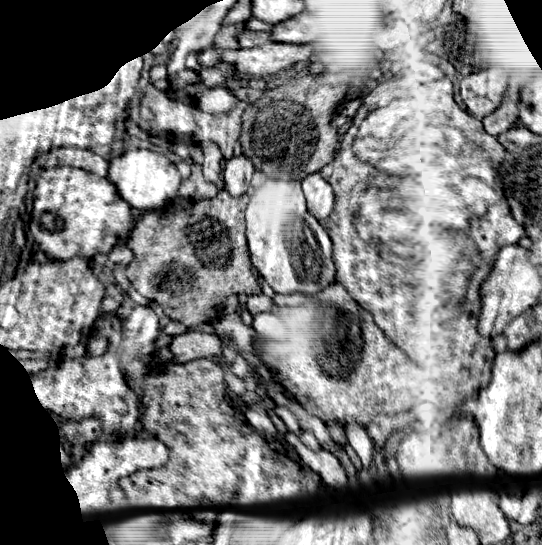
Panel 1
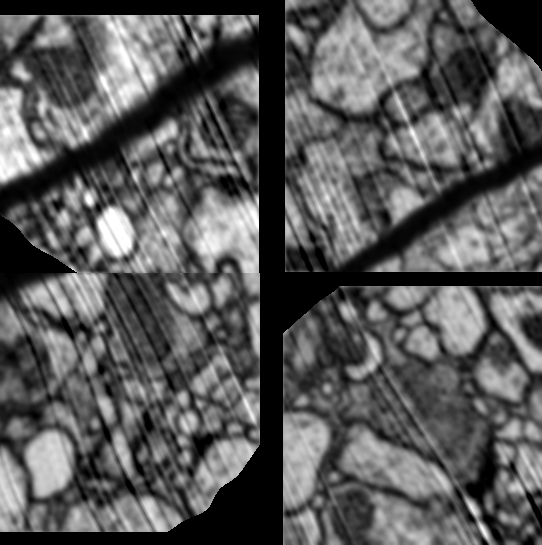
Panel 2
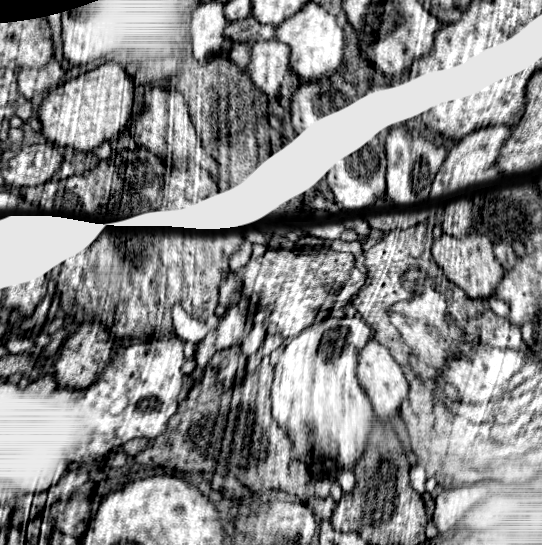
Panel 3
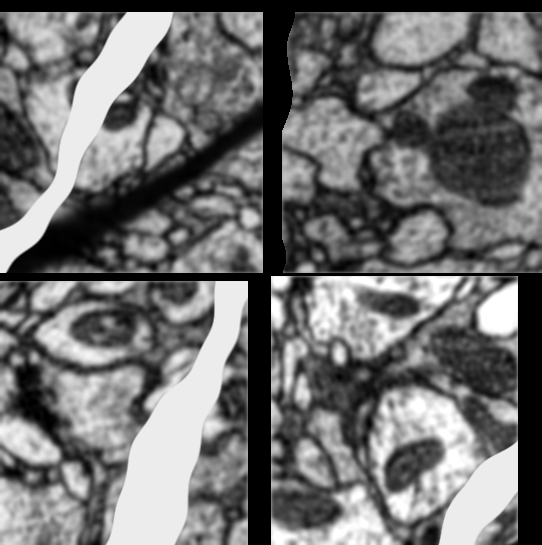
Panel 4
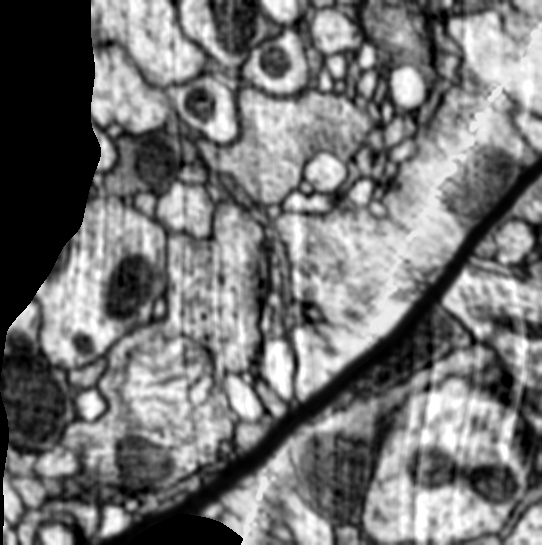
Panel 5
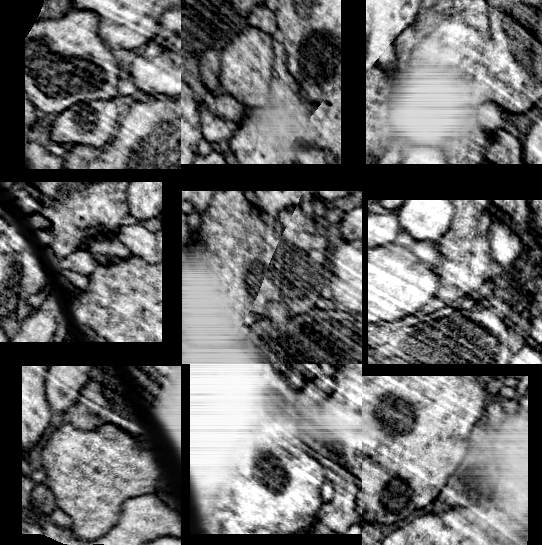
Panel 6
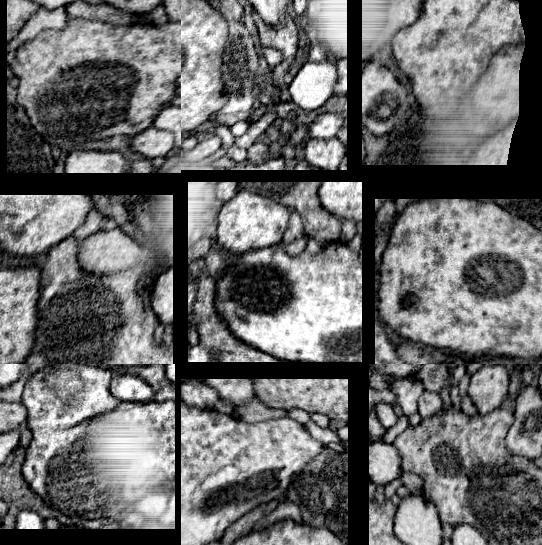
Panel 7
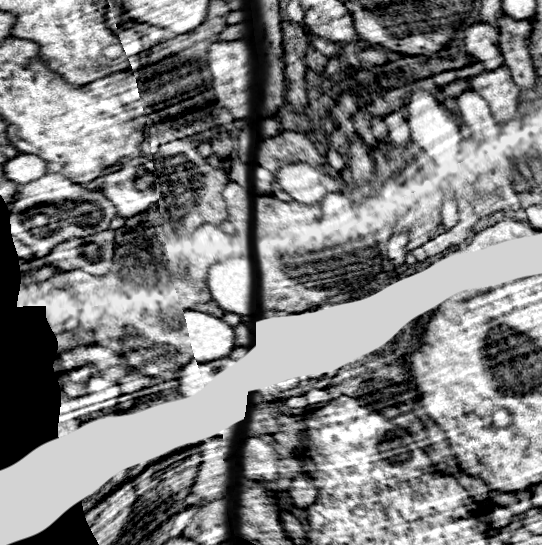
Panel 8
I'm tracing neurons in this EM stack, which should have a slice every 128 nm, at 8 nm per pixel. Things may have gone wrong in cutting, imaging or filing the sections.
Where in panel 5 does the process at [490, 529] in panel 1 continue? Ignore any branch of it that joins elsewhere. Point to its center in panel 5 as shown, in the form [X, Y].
[286, 0]

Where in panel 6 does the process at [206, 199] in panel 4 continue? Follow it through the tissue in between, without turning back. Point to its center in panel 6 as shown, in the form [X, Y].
[541, 147]

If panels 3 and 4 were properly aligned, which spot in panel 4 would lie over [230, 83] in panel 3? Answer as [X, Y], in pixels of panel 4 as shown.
[14, 296]

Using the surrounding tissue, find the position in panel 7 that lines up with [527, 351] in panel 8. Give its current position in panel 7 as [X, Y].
[495, 282]

